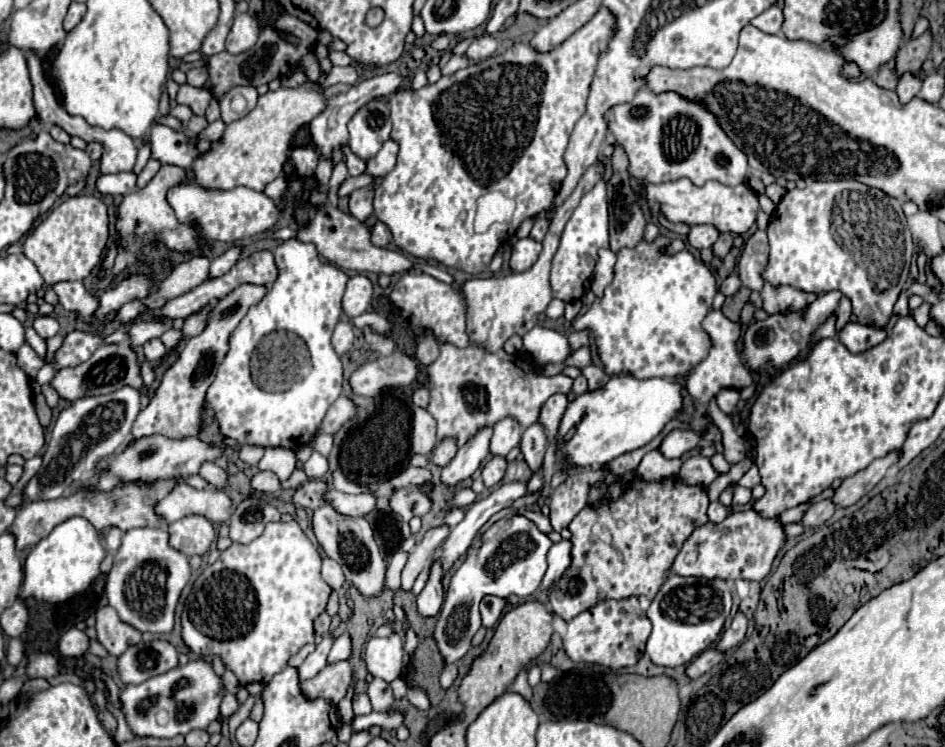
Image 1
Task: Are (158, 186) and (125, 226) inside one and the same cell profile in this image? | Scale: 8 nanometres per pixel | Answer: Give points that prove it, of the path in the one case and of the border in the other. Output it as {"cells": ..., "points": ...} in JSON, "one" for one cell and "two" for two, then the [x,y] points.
{"cells":"one","points":[[127,220]]}

